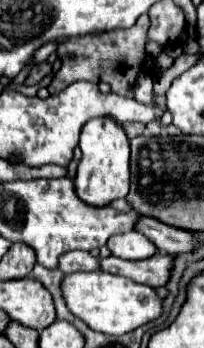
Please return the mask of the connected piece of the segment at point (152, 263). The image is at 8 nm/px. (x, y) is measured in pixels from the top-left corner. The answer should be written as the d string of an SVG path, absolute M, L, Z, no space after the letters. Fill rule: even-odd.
M154 254L148 260L140 260L140 262L128 262L128 260L120 260L116 256L110 258L100 258L102 270L110 272L110 274L118 274L118 276L126 276L138 284L146 284L152 288L160 288L166 286L172 274L172 256L164 256L164 254Z

